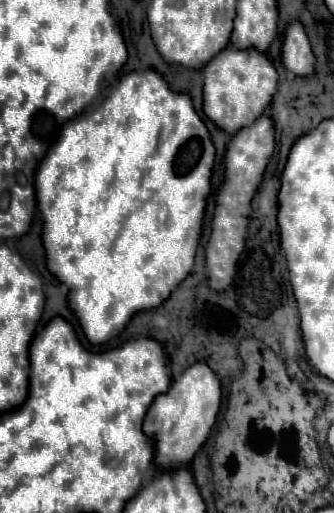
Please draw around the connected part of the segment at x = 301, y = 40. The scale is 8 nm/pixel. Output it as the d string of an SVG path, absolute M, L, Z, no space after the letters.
M291 23L287 27L283 47L281 47L283 65L297 77L309 77L315 71L315 55L311 51L309 39L301 23Z

